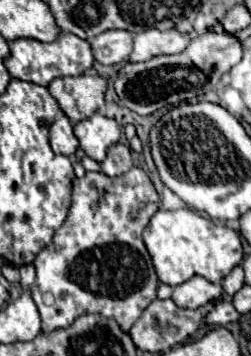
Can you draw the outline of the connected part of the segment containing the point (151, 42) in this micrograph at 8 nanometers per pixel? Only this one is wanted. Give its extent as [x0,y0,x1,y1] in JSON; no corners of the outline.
[130,28,190,62]

